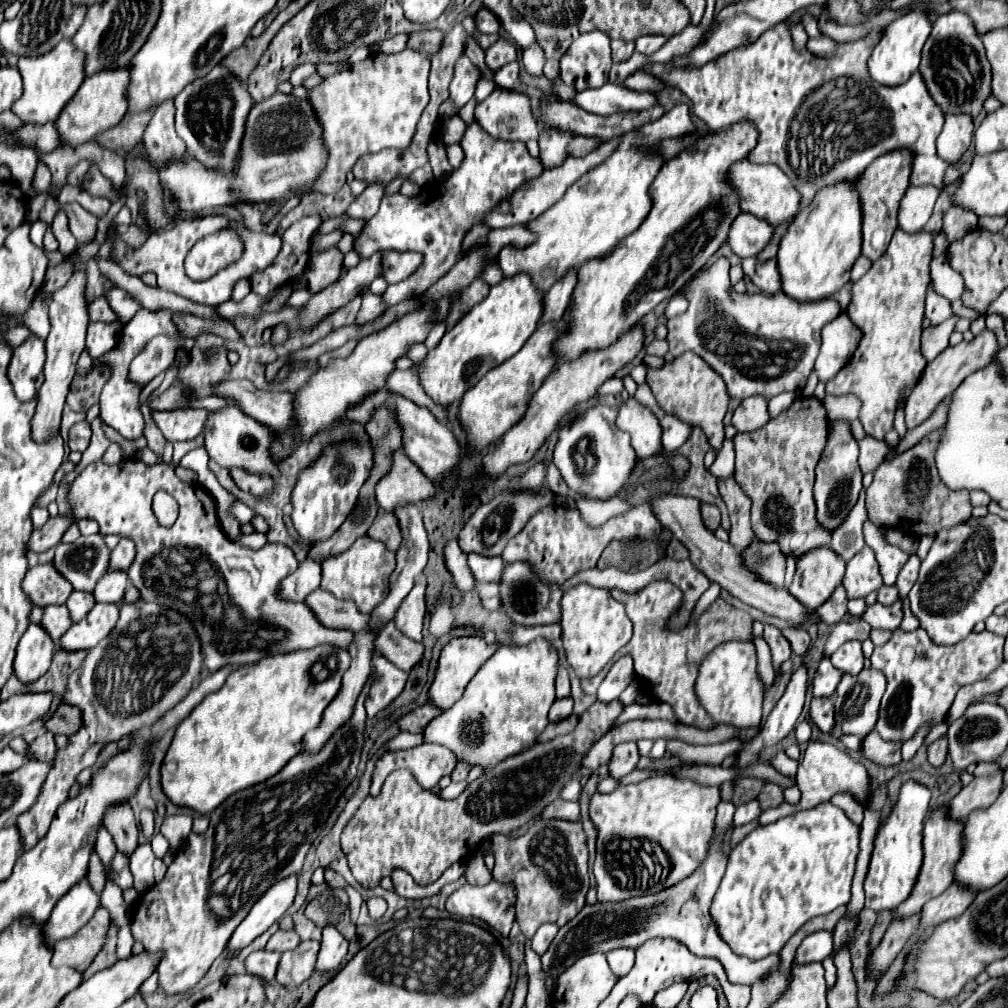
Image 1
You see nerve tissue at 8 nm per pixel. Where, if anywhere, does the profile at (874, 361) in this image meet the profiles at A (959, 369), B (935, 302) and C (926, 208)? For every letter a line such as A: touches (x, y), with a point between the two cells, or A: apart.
A: touches (922, 372)
B: touches (924, 302)
C: touches (909, 232)

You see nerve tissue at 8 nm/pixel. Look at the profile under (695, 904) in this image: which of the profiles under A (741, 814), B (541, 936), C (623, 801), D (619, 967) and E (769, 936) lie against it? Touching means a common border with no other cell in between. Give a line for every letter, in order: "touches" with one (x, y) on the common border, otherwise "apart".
A: touches (733, 814)
B: touches (551, 941)
C: touches (684, 878)
D: touches (621, 947)
E: touches (716, 928)

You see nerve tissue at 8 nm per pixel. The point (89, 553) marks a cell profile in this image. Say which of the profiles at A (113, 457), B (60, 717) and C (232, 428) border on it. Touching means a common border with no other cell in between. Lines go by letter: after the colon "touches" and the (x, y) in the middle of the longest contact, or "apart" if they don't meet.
A: apart
B: apart
C: apart

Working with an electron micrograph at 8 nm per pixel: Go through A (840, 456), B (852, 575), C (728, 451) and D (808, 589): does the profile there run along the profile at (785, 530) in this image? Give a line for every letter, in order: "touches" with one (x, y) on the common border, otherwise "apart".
A: touches (814, 482)
B: apart
C: touches (735, 456)
D: touches (812, 550)

